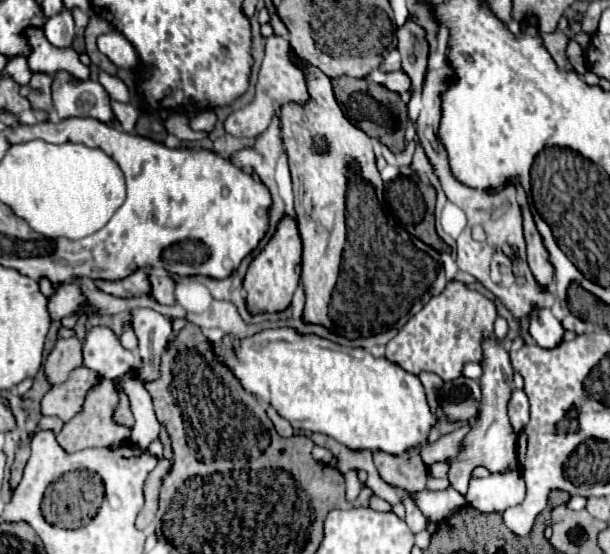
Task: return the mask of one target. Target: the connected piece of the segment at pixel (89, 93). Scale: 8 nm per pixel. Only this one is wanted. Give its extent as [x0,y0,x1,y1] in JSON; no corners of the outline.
[51,71,113,123]

